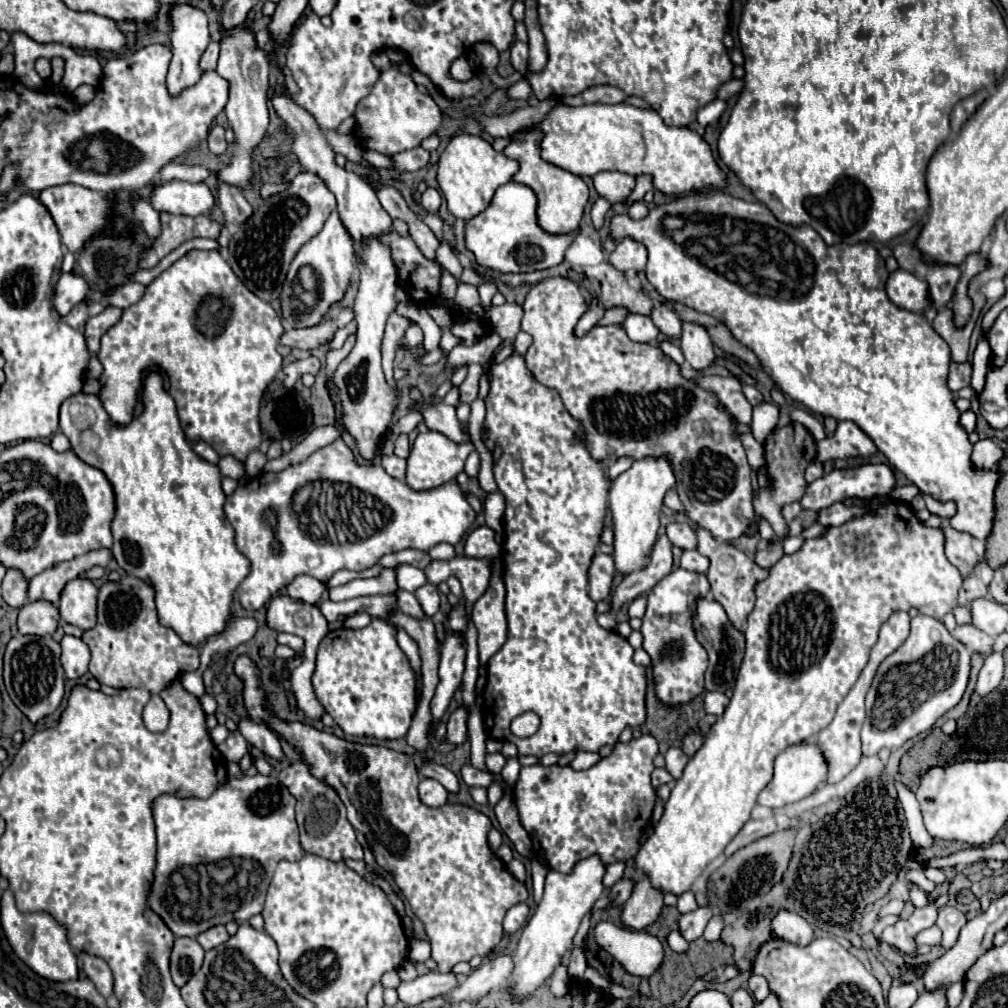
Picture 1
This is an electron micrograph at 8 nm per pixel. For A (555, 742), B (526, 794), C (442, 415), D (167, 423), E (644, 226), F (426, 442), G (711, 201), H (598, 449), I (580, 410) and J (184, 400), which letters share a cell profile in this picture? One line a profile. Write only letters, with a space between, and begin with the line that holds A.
A
B
C
D
E G
F
H I
J

